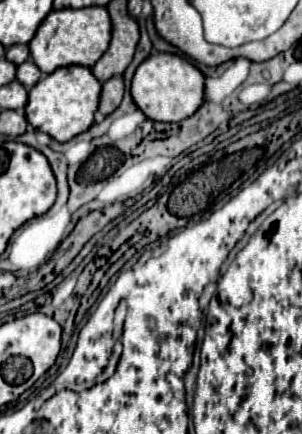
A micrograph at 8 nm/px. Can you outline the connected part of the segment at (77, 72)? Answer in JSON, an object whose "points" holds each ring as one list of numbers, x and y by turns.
{"points":[[64,66,52,74,40,78,28,92,26,120,36,130,46,132,56,142,68,142,74,136,86,132,94,124,94,112,98,110,98,92,102,86,94,80,94,74,86,66]]}

